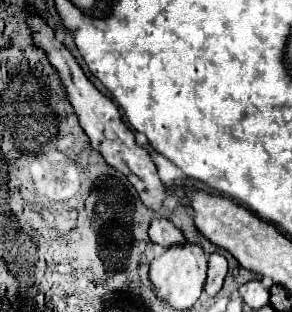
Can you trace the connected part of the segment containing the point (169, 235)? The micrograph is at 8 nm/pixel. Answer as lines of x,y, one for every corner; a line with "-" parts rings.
168,218
152,220
152,224
148,228
148,236
152,242
158,242
164,248
168,248
172,244
184,244
184,236
182,236
180,228
176,228
174,222

